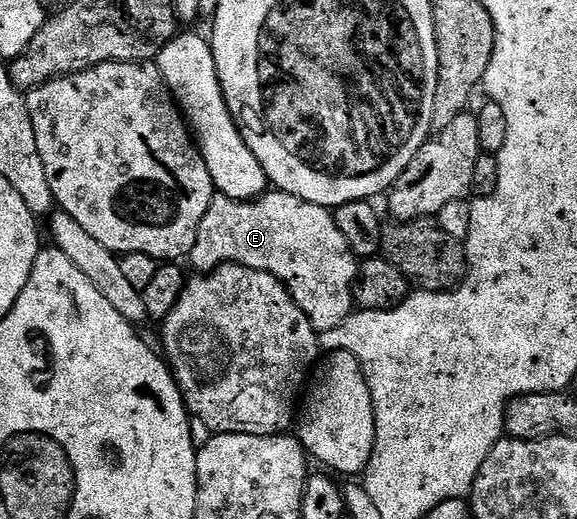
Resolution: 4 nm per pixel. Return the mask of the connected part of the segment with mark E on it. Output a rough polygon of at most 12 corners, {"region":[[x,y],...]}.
{"region":[[214,195],[187,260],[279,278],[318,334],[355,311],[330,209]]}

